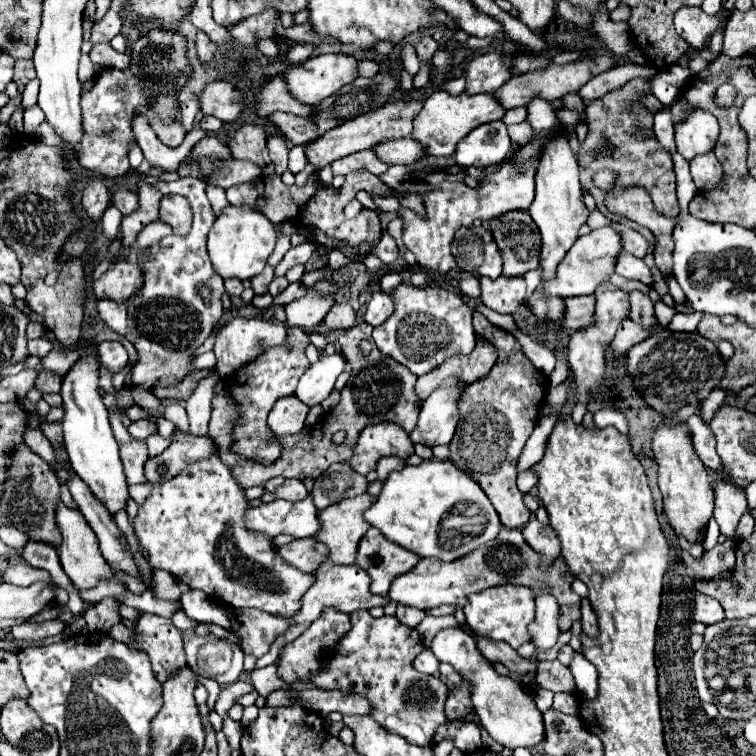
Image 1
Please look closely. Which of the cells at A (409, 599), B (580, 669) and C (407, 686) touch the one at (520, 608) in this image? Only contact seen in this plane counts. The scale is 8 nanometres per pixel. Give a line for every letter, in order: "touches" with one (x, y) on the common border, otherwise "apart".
A: touches (497, 585)
B: apart
C: apart

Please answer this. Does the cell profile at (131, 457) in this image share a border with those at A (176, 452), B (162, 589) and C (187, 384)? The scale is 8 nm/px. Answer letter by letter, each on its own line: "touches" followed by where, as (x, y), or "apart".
A: touches (144, 470)
B: apart
C: apart

